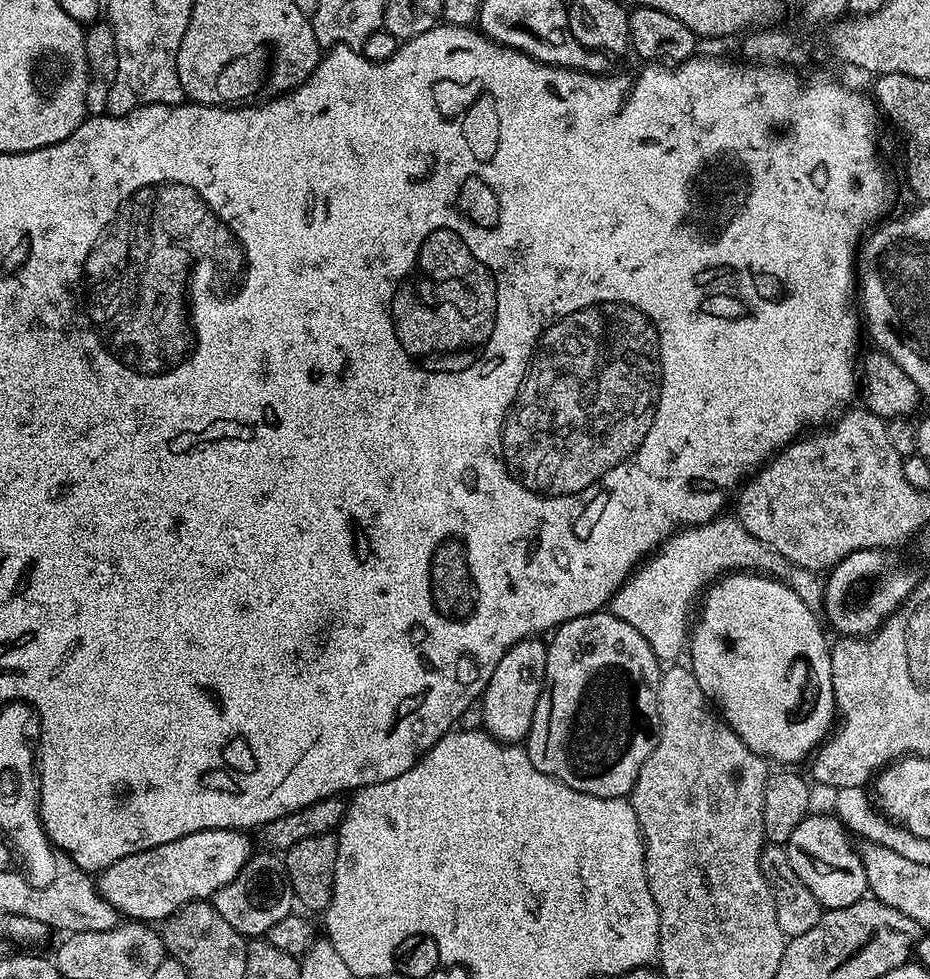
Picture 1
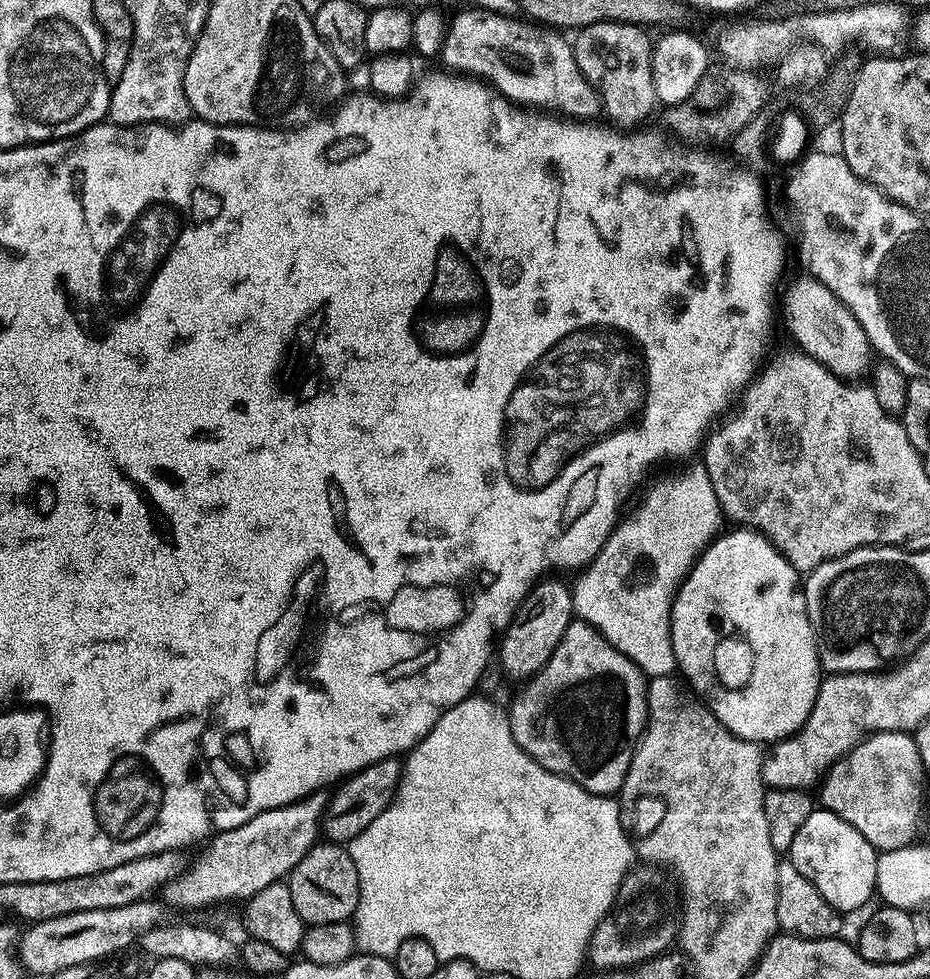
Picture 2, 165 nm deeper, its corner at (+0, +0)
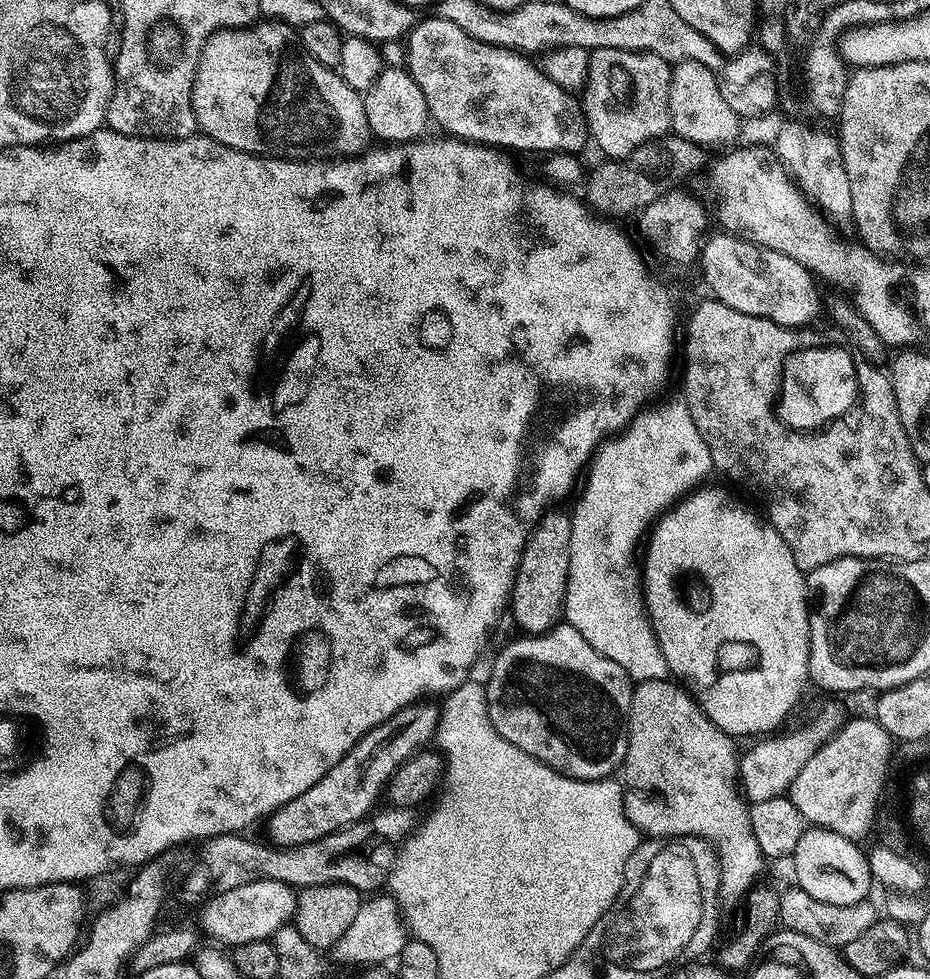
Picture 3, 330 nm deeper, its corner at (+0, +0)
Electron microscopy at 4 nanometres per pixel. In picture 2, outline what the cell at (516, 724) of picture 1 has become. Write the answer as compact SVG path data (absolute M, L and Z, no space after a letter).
M544 578L533 584L528 597L522 601L512 621L508 623L498 640L498 660L508 676L513 676L519 682L527 681L542 670L554 654L558 642L562 642L562 634L566 634L566 626L574 619L572 606L572 588L559 584L556 578Z

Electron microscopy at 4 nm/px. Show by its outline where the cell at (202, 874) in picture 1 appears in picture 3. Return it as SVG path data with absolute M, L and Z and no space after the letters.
M417 702L398 710L398 714L367 732L342 758L342 762L330 766L330 770L326 770L326 774L306 790L306 794L298 794L298 798L286 802L286 806L267 817L267 839L277 848L293 848L365 819L373 811L376 798L379 794L381 797L394 770L413 752L427 745L424 744L427 740L429 743L433 739L439 720L439 707L432 702Z

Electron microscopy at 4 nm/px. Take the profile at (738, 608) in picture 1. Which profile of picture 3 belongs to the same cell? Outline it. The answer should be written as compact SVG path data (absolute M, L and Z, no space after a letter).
M701 486L691 494L684 497L683 500L672 505L659 520L656 521L654 527L651 529L650 535L646 540L646 548L648 544L648 553L643 553L642 556L642 587L644 589L644 606L648 614L648 621L652 623L652 629L654 634L658 638L658 646L662 650L662 654L666 658L668 663L669 673L685 689L690 690L691 695L694 697L697 704L699 704L701 710L715 722L715 724L722 729L724 732L727 732L729 736L733 738L741 738L740 736L752 736L751 738L759 737L761 734L772 734L781 727L780 723L787 718L788 715L792 712L792 707L800 700L800 695L804 692L804 684L809 683L808 678L808 656L810 654L810 630L813 626L813 621L810 619L810 593L806 587L806 576L805 573L801 572L798 562L794 562L794 554L790 554L790 546L786 546L786 542L782 542L782 538L776 533L772 528L772 525L768 523L767 519L763 515L751 512L748 508L743 508L730 493L727 492L729 489L724 488L708 488L709 486Z

